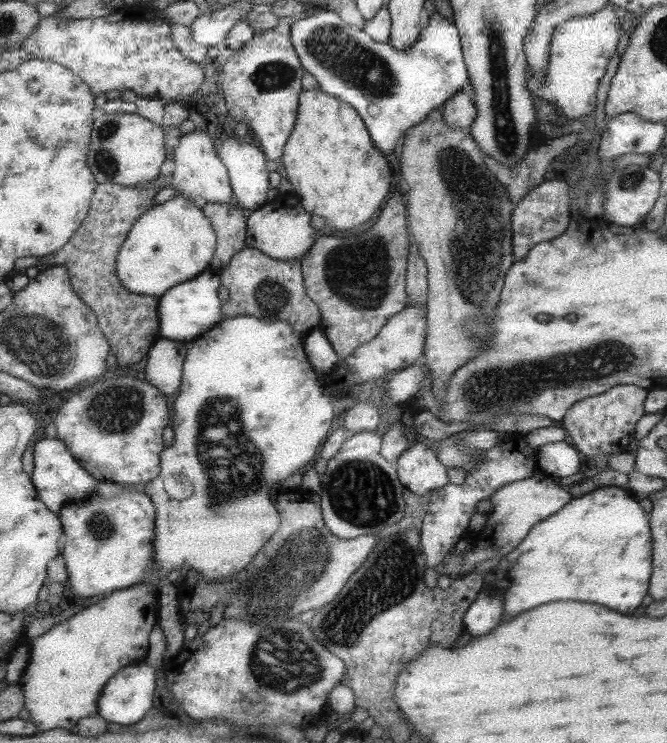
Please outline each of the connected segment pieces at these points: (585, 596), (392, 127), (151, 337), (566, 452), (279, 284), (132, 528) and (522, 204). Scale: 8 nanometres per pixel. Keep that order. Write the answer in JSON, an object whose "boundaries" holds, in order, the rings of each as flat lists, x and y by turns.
{"boundaries":[[[607,485,589,491,571,500,571,504,561,508,557,516,549,516,549,520,541,520,537,528,532,528,533,532,529,532,529,536,525,536,525,540,521,540,517,548,505,555,507,560,499,559,497,564,482,573,484,584,492,586,503,599,503,622,515,618,519,612,555,600,601,604,625,616,633,614,633,610,641,604,647,592,647,578,651,572,651,540,647,516,627,489]],[[323,8,295,19,289,26,289,40,304,72,315,78,321,91,356,109,365,122,373,146,383,155,391,153,397,138,412,132,425,117,468,83,459,29,452,19,435,11,417,38,411,47,397,49,388,42,374,41]],[[161,178,139,186,98,184,93,191,88,216,72,234,71,239,56,252,40,257,38,272,52,266,63,266,68,272,72,291,96,316,96,325,108,341,109,352,119,366,131,366,148,354,149,346,159,338,159,298,129,292,120,283,116,272,116,257,128,232,138,218,155,204,155,194,165,187]],[[566,440,544,444,535,455,537,466,549,476,567,478,578,472,579,454]],[[245,246,233,258,229,259,229,262,221,270,221,280,229,294,229,300,222,306,226,319,251,315,259,317,261,320,284,320,294,328,294,332,299,338,303,338,309,329,320,323,320,311,305,292,299,260,273,260,259,250]],[[100,480,86,499,71,501,58,513,66,536,60,553,69,574,67,579,77,596,109,594,152,575,155,505,145,493]],[[553,182,555,188,541,188,531,190,513,208,511,215,513,260,517,262,525,259,532,247,559,236,569,224,569,202,567,198,567,184]]]}

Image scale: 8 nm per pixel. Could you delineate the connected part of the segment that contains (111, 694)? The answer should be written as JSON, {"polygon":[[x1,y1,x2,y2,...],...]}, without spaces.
{"polygon":[[139,662,135,666,125,666,123,670,117,671,109,677,104,684,103,690,97,699,96,705,99,715,105,722,115,722,115,724,133,725,145,716,145,712,151,708,151,698,155,694,155,668,145,662]]}

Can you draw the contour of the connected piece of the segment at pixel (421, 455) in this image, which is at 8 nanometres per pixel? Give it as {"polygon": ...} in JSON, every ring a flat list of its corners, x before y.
{"polygon":[[416,440,395,462,399,481,413,494,426,495,448,483,447,466,433,452,433,443]]}

